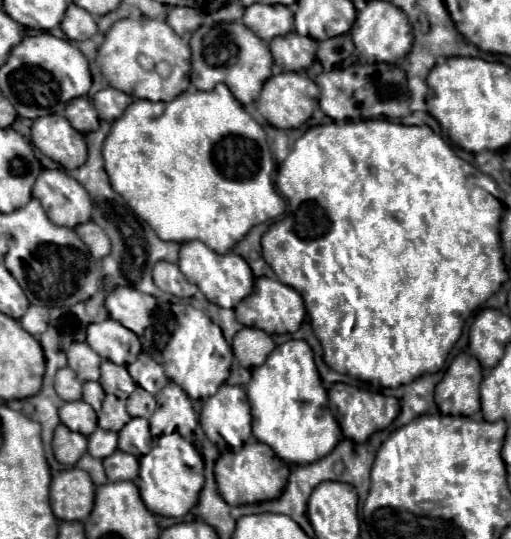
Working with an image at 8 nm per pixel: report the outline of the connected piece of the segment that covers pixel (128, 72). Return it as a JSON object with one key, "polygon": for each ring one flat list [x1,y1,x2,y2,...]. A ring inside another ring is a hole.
{"polygon":[[124,18,118,20,106,34,104,44,98,50,98,64,102,68,102,74,106,78,106,82,116,88,122,90,124,94,130,94,134,98,146,98,146,100,162,100,162,102,170,102,174,100,178,94,182,94,190,80,188,80,188,64,186,60,190,60,190,46,174,34,174,30,170,30,170,26,166,22,160,20,150,20,150,18],[158,62,168,62,174,66,174,78,162,78,154,64]]}

